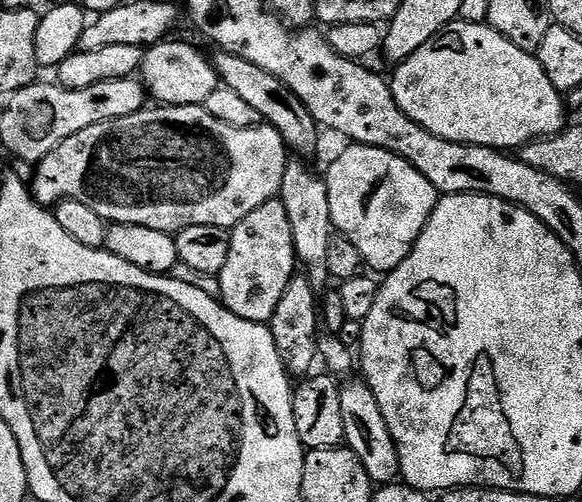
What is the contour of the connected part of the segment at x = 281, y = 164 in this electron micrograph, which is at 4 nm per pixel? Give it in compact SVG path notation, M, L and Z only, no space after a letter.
M165 105L163 107L145 107L140 112L130 115L126 119L114 119L113 121L103 121L94 127L86 127L78 131L78 135L70 135L70 139L63 141L46 159L42 159L35 166L36 178L30 181L30 192L35 197L39 205L45 207L55 207L61 201L77 201L86 203L105 223L115 223L118 225L137 225L138 227L154 227L154 231L163 233L181 233L186 227L222 227L231 230L250 211L258 211L262 203L273 200L279 194L282 187L282 175L288 169L290 160L290 150L284 144L282 135L274 127L266 124L259 124L255 129L239 129L230 127L222 123L222 119L214 119L214 115L207 113L203 105Z

